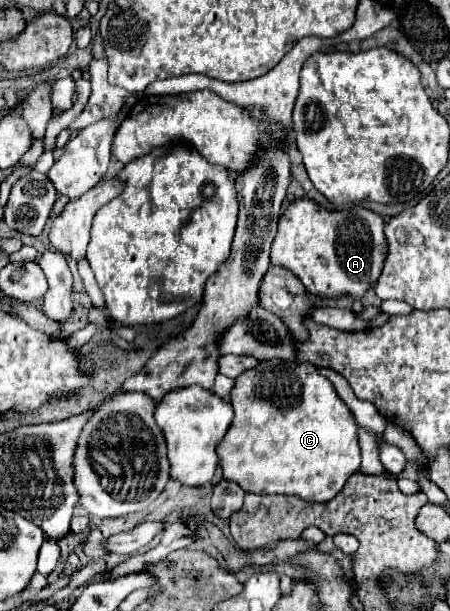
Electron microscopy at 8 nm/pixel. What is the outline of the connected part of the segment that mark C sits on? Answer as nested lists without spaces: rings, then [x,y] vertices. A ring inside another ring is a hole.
[[[263,360],[259,368],[243,372],[235,380],[231,392],[231,406],[235,418],[219,442],[219,458],[223,476],[237,482],[245,492],[253,494],[281,494],[281,496],[299,496],[301,500],[327,502],[333,500],[347,476],[359,470],[361,448],[357,442],[357,424],[343,400],[339,400],[331,382],[317,374],[317,368],[311,362],[287,364],[283,360]]]

